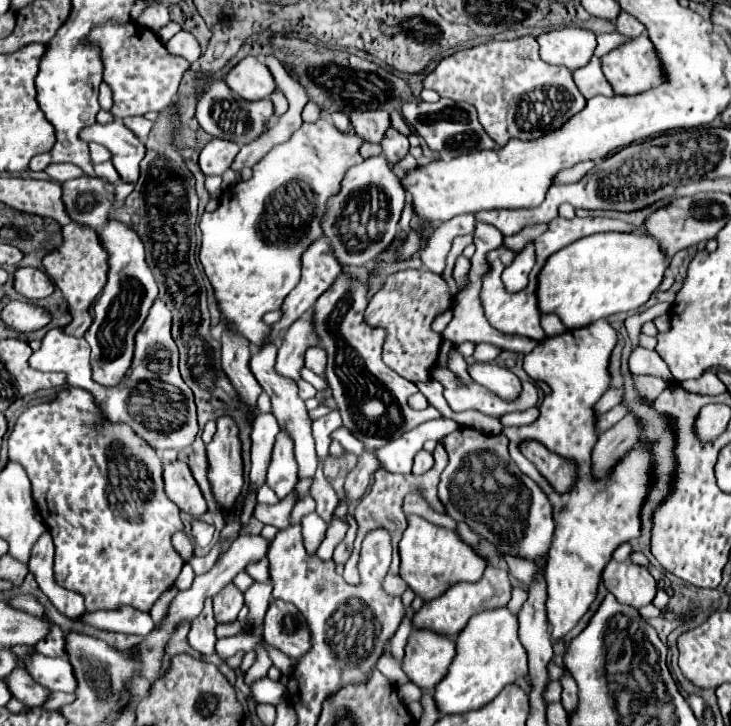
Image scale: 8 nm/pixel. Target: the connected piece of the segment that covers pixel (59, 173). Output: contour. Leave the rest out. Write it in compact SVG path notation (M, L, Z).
M54 163L54 165L48 165L45 172L48 173L51 179L61 183L82 175L82 169L72 165L72 163Z

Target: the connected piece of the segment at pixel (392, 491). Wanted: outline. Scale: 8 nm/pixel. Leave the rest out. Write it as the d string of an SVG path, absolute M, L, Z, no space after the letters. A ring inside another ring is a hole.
M438 443L436 449L434 449L434 461L436 461L434 467L432 467L428 473L424 473L424 475L414 475L414 473L394 475L394 473L388 473L386 469L378 469L378 471L374 473L376 479L374 479L374 485L372 485L372 489L370 489L370 521L358 521L358 535L356 535L356 541L354 541L354 549L352 549L350 559L348 559L346 565L344 565L344 573L342 573L342 577L344 577L346 583L350 583L350 585L358 585L358 583L360 583L360 575L358 575L358 569L356 569L360 545L362 545L364 537L366 537L370 531L382 527L382 529L386 529L386 531L390 533L390 537L392 537L392 565L390 565L390 569L388 569L388 575L386 575L382 587L384 587L384 591L388 591L390 595L402 595L402 593L406 591L408 585L406 585L406 583L400 579L400 575L398 575L398 563L400 563L400 559L398 559L398 541L400 541L400 537L402 537L402 533L404 533L404 529L406 529L406 515L404 515L404 511L402 511L402 499L406 497L406 493L418 491L418 493L424 493L424 499L432 505L434 511L444 513L444 507L442 507L440 499L438 499L438 483L440 483L440 473L442 473L444 467L448 465L448 453L444 451L444 447L442 447L440 443Z

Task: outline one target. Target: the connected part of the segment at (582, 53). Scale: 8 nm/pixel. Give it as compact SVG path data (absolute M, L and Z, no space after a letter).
M560 27L538 37L540 57L552 65L564 65L570 71L584 67L596 49L596 35L578 27Z

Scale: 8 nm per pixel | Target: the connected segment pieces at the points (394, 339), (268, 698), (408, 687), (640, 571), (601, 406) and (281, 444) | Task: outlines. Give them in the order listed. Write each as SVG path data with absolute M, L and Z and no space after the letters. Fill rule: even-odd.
M406 269L386 279L382 289L370 299L364 319L370 327L386 327L382 359L392 371L408 381L428 381L442 341L442 337L430 329L430 323L450 307L452 295L448 283L440 275L426 269Z
M268 677L258 679L250 689L252 689L252 695L258 703L264 701L264 703L272 703L272 705L278 705L284 699L284 693L286 693L286 687L282 683L270 681Z
M406 683L406 685L398 687L398 695L400 695L400 699L408 705L408 703L420 699L420 689L414 687L414 683Z
M610 561L602 573L606 589L624 605L640 609L652 603L656 595L656 579L646 567L634 565L630 561L618 563Z
M623 388L608 389L594 406L595 415L599 416L600 414L606 413L620 404L623 399L623 392Z
M278 433L274 453L272 453L272 463L267 471L266 484L276 493L279 499L286 497L294 489L298 479L294 475L296 471L294 463L294 453L292 453L292 443L286 433Z

